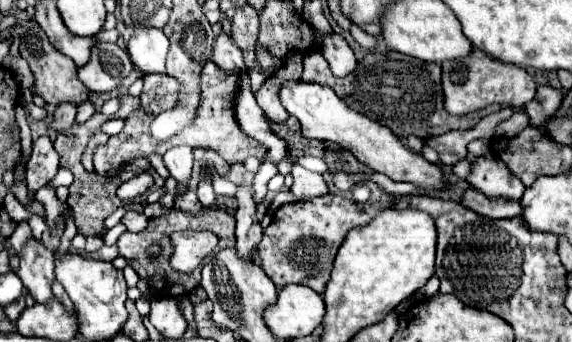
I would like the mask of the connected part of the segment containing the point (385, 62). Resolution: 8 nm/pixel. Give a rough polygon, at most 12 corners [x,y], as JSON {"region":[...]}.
{"region":[[395,50],[367,54],[335,78],[321,52],[305,82],[325,84],[399,138],[473,128],[443,108],[441,66]]}

